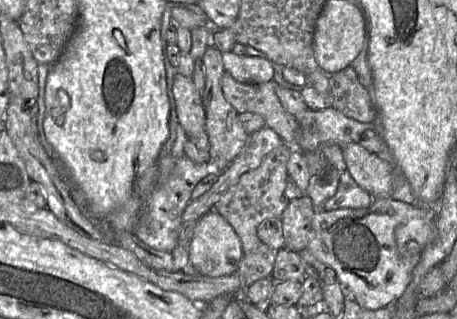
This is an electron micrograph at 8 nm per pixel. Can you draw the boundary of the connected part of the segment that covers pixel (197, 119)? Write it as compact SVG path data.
M177 73L174 77L172 92L176 114L186 135L192 137L205 132L206 115L201 93L193 79Z

